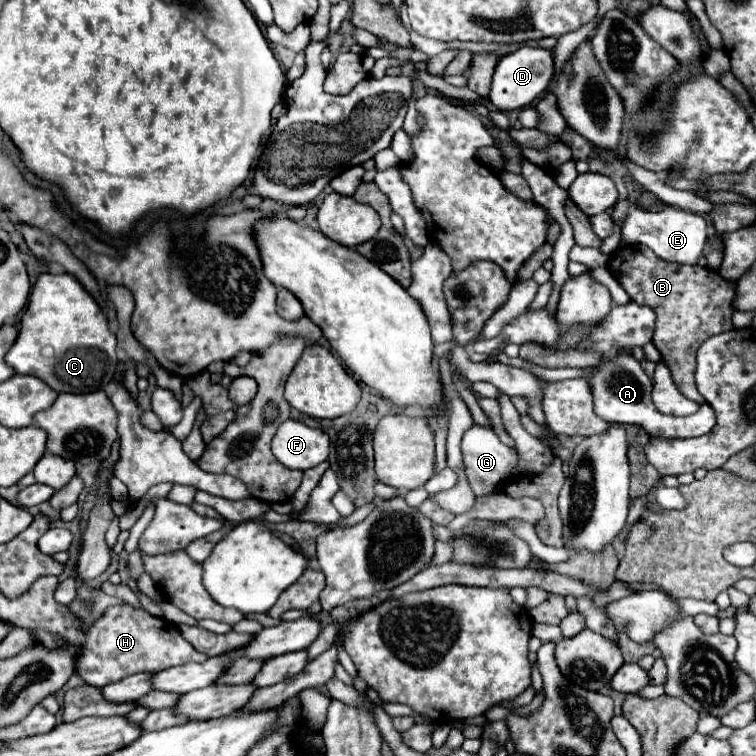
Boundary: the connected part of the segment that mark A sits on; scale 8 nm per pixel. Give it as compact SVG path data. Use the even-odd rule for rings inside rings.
M614 349L610 355L604 357L602 365L594 367L592 373L588 375L588 383L592 389L594 397L594 413L608 421L608 423L632 423L640 425L646 429L650 437L660 437L660 439L686 439L686 437L698 437L716 425L716 413L708 403L702 403L700 409L694 415L686 417L676 417L676 415L662 415L652 401L652 381L640 367L640 363L632 357L626 355L624 349Z

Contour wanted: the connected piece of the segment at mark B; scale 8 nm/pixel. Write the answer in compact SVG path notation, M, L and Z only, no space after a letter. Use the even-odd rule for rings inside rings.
M642 244L619 247L610 255L609 265L608 269L634 303L654 309L656 326L653 343L656 349L668 363L678 389L688 399L702 403L704 399L694 383L696 351L708 337L730 331L734 327L732 299L736 295L736 285L724 281L716 271L708 267L666 263Z

